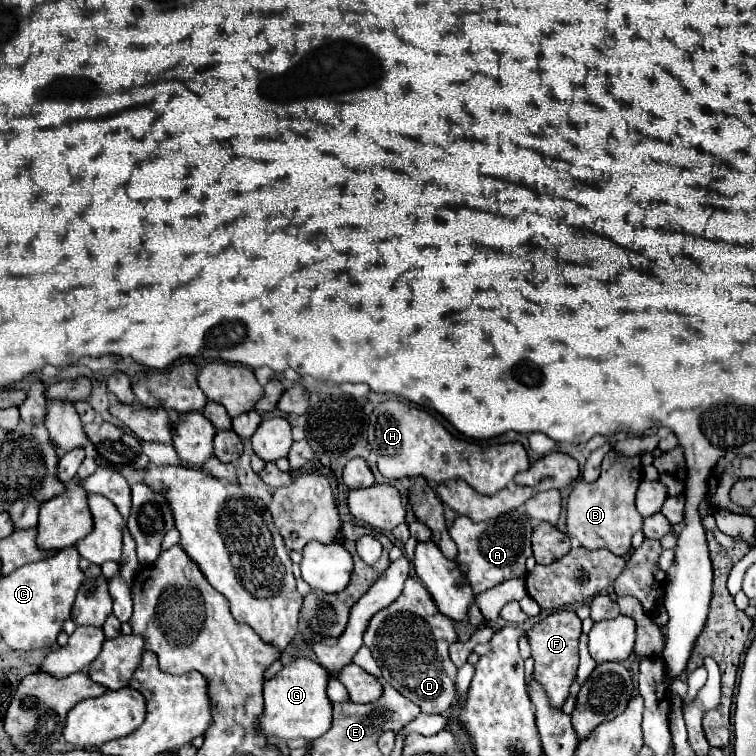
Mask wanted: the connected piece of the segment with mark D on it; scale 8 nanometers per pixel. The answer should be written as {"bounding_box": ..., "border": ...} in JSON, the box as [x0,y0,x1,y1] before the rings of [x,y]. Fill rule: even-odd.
{"bounding_box":[363,578,457,714],"border":[[[407,578],[401,596],[387,608],[379,610],[363,634],[363,644],[381,666],[383,678],[405,698],[413,700],[421,712],[429,714],[445,712],[457,698],[453,684],[457,668],[447,652],[455,640],[455,622],[437,610],[429,592],[417,578]],[[409,658],[413,658],[413,662],[409,662]]]}

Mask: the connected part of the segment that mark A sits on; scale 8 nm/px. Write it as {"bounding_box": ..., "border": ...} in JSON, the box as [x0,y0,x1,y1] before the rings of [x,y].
{"bounding_box":[449,510,531,594],"border":[[[513,510],[479,524],[471,522],[467,516],[457,516],[449,534],[459,548],[457,564],[467,568],[467,580],[475,594],[485,592],[509,578],[521,578],[527,572],[525,560],[531,556],[531,522],[523,510]]]}

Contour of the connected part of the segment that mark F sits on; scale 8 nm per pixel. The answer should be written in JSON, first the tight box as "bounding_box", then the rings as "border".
{"bounding_box":[527,610,581,708],"border":[[[559,610],[549,614],[547,618],[543,618],[541,622],[535,622],[529,630],[527,630],[527,638],[531,642],[531,656],[535,658],[535,676],[537,680],[543,684],[551,706],[561,708],[565,698],[569,696],[569,686],[575,680],[575,672],[577,672],[577,664],[579,664],[579,652],[577,652],[577,644],[579,644],[579,636],[581,636],[581,620],[577,618],[577,614],[573,610]]]}

